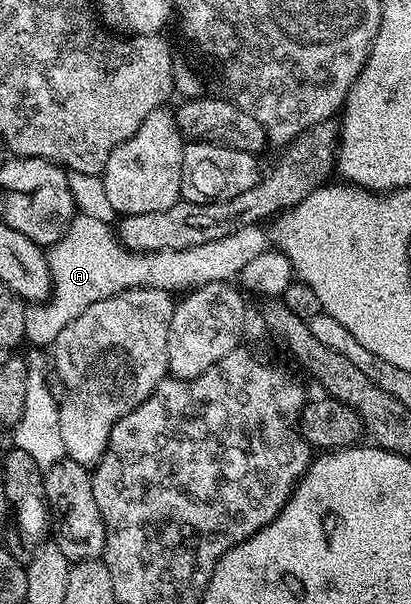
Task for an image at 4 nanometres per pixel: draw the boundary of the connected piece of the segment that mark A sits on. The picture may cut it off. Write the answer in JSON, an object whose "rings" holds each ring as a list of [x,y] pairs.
{"rings":[[[79,214],[67,228],[61,240],[48,251],[50,260],[50,281],[52,294],[49,300],[41,305],[30,305],[26,308],[26,320],[24,321],[25,342],[35,343],[38,347],[49,348],[54,338],[68,325],[68,321],[76,321],[88,305],[96,301],[104,301],[104,297],[112,297],[116,293],[124,293],[128,289],[136,289],[139,281],[151,281],[161,272],[163,263],[163,251],[130,251],[122,244],[117,230],[110,223],[100,221],[96,217],[88,217]]]}

